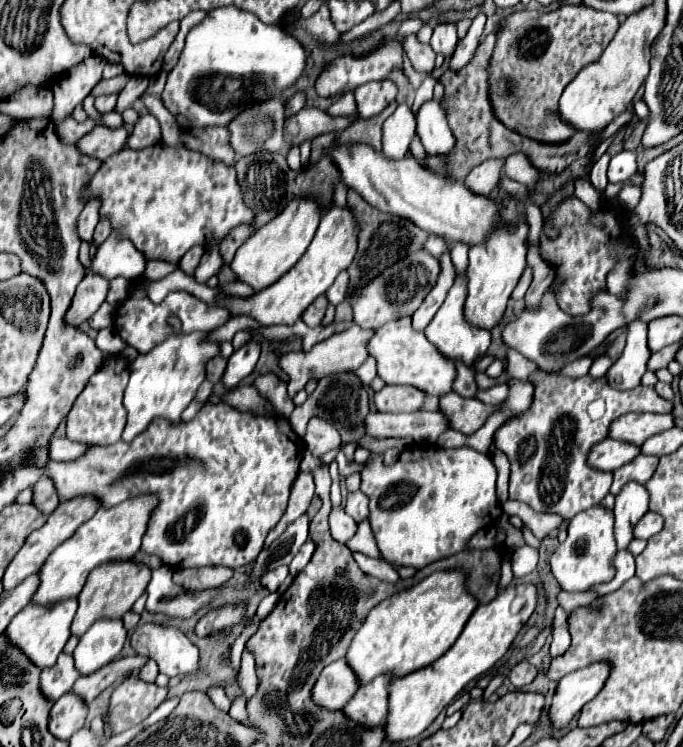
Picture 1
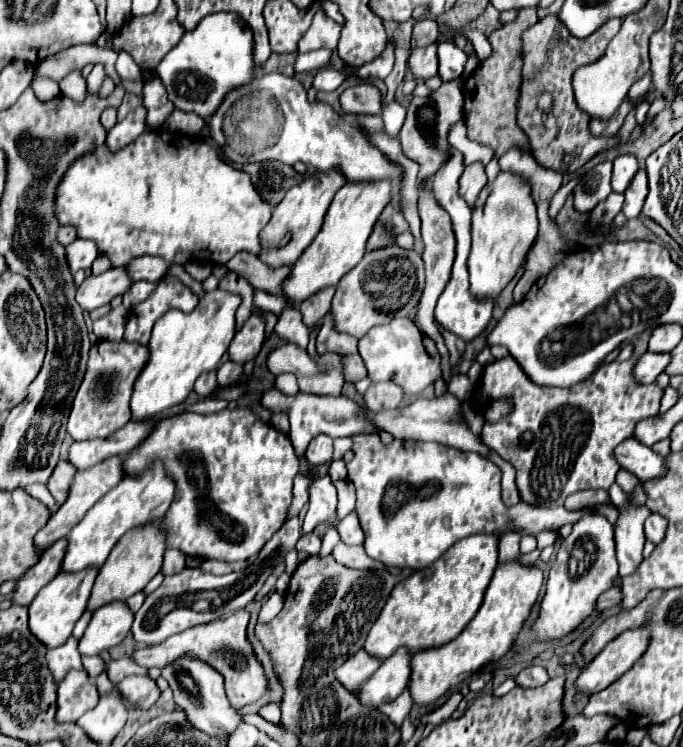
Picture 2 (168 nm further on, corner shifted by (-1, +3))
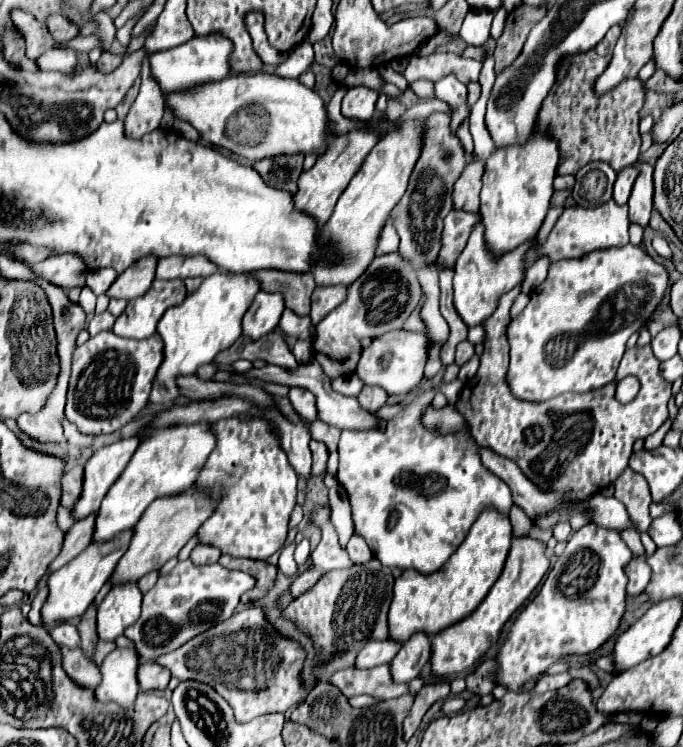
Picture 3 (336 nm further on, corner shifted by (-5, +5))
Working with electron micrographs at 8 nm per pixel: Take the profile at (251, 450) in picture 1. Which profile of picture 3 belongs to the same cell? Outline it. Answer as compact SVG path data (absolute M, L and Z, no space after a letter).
M260 417L220 419L212 423L212 433L216 435L216 447L206 459L204 467L200 469L196 487L200 487L200 491L208 493L216 501L216 509L212 517L208 517L200 525L196 537L200 543L218 547L224 555L248 557L248 559L268 559L272 553L284 547L290 513L296 507L298 475L296 471L292 471L292 465L280 445L280 435L274 423L268 419L260 419Z

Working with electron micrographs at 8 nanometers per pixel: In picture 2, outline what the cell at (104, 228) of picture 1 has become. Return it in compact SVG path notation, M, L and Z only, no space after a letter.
M76 239L70 245L66 245L66 255L68 255L68 265L70 265L72 273L76 273L80 269L88 271L92 261L98 257L98 251L90 241Z

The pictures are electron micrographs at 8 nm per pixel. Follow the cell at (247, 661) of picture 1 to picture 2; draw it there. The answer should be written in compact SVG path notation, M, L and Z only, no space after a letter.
M270 703L270 705L262 707L260 715L262 715L266 721L270 721L270 723L274 723L274 725L280 725L280 709L278 709L274 703Z

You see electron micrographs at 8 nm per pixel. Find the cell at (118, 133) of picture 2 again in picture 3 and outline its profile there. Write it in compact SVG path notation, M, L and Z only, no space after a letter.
M148 55L142 61L140 77L142 77L140 93L124 119L124 131L130 139L140 139L142 135L158 129L164 113L164 95L160 91L158 81L152 77Z

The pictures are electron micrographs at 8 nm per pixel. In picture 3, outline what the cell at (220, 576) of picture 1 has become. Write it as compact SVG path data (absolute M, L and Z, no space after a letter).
M222 555L218 563L226 569L238 569L238 571L244 571L244 573L250 573L256 577L256 587L254 587L254 591L244 595L244 603L262 599L272 589L274 581L276 581L276 573L278 573L276 565L272 565L268 561L258 561L258 559L236 559L230 555Z

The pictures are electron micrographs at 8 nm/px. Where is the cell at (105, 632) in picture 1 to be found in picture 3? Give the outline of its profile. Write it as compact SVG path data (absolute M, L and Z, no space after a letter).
M116 585L98 607L98 639L114 641L140 617L142 593L138 585Z

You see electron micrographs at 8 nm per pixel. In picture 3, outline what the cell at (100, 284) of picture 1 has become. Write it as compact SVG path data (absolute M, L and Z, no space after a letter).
M144 257L136 261L132 267L128 267L124 273L116 277L116 281L106 291L108 297L116 299L136 299L148 291L148 287L154 281L154 267L158 257Z

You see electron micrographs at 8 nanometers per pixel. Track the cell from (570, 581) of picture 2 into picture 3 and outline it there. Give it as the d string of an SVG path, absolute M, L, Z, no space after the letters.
M584 525L572 533L564 553L554 563L538 595L520 611L500 653L498 683L520 691L522 683L544 673L554 661L570 653L592 653L618 629L626 607L624 563L632 551L612 529Z

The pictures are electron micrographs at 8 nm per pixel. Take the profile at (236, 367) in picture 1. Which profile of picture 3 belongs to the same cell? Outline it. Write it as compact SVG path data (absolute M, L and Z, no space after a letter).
M260 291L244 315L242 335L248 339L264 337L278 325L282 311L284 311L284 299L280 295Z

